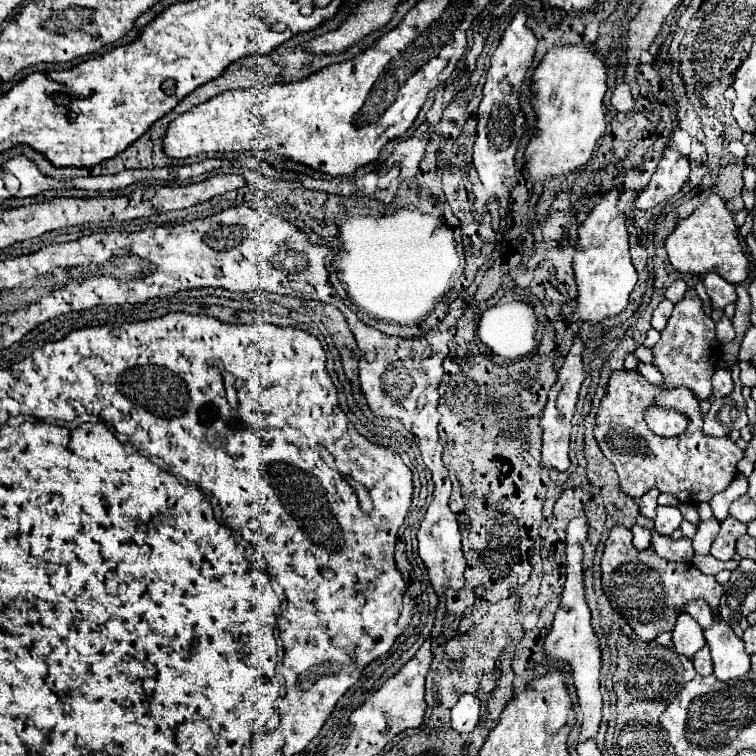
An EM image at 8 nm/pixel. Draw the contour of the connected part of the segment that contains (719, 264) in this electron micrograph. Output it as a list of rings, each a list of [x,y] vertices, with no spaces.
[[[712,194],[698,210],[680,220],[674,232],[664,242],[672,266],[682,274],[708,274],[716,272],[732,284],[740,284],[748,276],[748,260],[736,238],[736,224],[726,202]]]

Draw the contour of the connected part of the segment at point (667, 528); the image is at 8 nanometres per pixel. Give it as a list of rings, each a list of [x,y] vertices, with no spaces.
[[[658,506],[656,518],[654,518],[656,532],[670,536],[674,530],[680,528],[680,522],[682,522],[682,514],[676,506]]]

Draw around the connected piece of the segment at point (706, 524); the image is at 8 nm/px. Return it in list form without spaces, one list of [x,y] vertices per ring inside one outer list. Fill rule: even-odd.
[[[718,519],[701,521],[698,525],[696,536],[692,538],[692,546],[696,554],[708,554],[714,538],[718,536],[721,522]]]

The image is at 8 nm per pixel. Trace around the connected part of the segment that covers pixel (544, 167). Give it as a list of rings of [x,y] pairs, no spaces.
[[[562,44],[544,54],[534,72],[534,110],[538,116],[538,130],[524,156],[534,180],[566,176],[570,170],[592,158],[596,142],[606,130],[606,112],[602,104],[608,90],[606,78],[604,56],[592,46]]]

